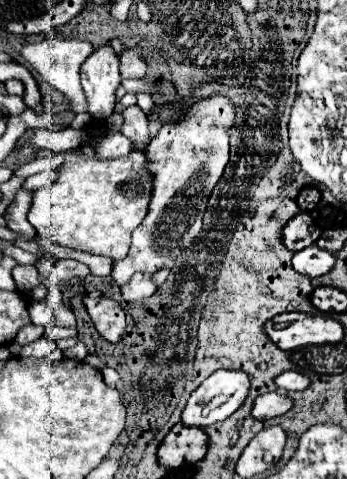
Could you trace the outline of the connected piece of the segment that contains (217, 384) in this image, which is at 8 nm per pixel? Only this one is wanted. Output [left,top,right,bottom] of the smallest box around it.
[181,370,251,428]

